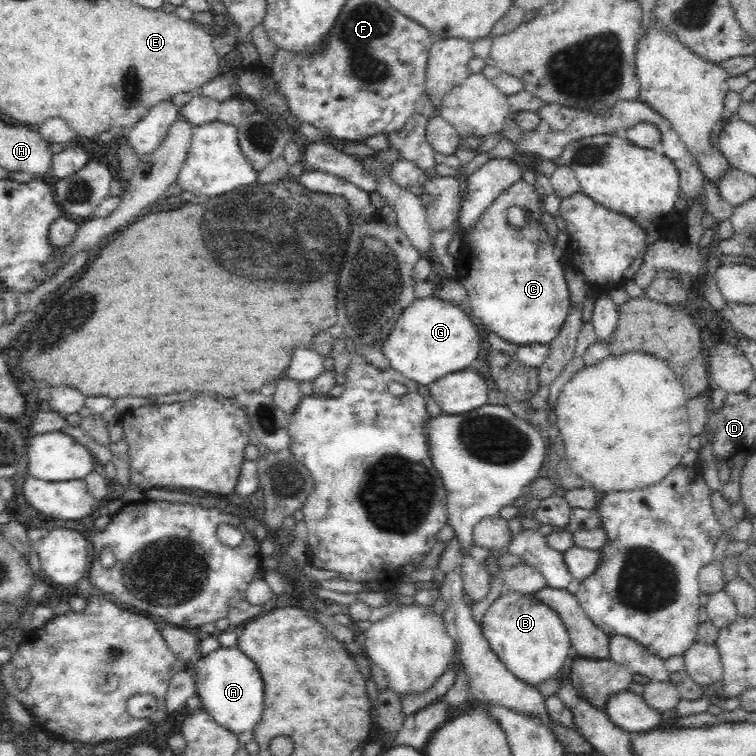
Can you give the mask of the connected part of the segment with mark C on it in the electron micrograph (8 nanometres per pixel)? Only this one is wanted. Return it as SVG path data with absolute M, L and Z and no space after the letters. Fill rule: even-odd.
M522 178L518 179L496 197L496 200L465 234L464 248L455 259L455 277L466 289L473 323L486 326L488 330L496 332L500 338L517 345L549 344L556 338L567 314L571 311L566 278L562 265L558 261L559 250L553 245L553 240L543 227L539 225L542 213L543 209L534 185ZM510 206L518 206L524 210L526 225L522 228L508 225L506 215Z

